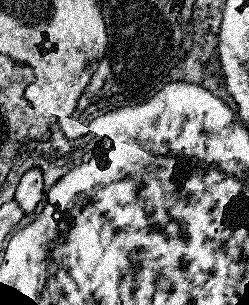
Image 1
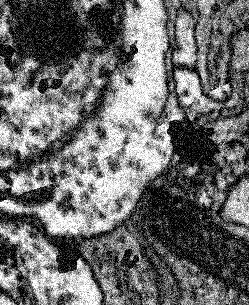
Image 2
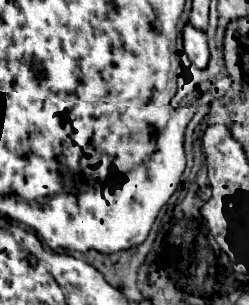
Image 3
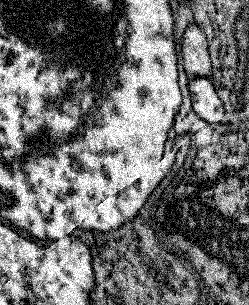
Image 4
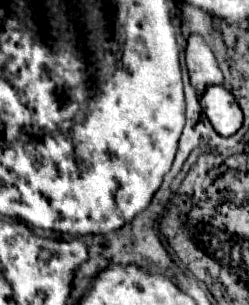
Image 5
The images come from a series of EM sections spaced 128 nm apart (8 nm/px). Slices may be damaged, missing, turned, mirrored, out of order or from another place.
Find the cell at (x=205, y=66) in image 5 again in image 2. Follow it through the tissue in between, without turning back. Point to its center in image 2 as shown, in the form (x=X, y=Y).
(x=185, y=36)

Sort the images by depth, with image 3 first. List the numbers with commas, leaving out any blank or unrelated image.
3, 1, 2, 4, 5

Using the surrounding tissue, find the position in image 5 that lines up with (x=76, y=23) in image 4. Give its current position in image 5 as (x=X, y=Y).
(x=85, y=16)

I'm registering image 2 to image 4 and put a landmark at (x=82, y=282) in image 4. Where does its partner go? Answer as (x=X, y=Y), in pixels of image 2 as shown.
(x=80, y=289)

